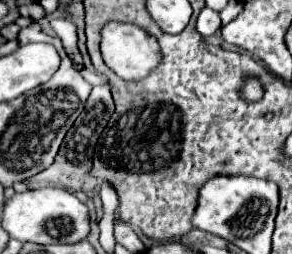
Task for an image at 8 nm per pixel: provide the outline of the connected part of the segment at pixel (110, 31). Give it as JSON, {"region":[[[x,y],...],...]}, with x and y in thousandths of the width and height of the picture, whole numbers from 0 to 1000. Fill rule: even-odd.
{"region":[[[408,83],[360,91],[346,114],[346,209],[360,256],[428,319],[497,311],[551,248],[538,154],[503,122],[490,122],[490,106],[462,106],[455,91],[408,91]]]}

